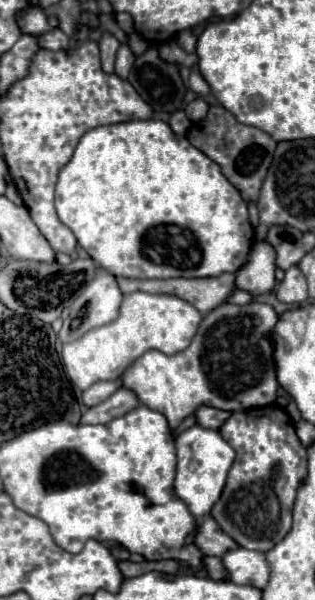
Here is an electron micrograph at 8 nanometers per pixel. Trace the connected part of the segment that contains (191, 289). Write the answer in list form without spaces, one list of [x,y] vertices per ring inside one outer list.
[[[224,273],[208,279],[118,279],[124,295],[132,291],[146,291],[158,295],[176,295],[192,303],[200,313],[208,313],[222,305],[234,291],[234,273]]]

